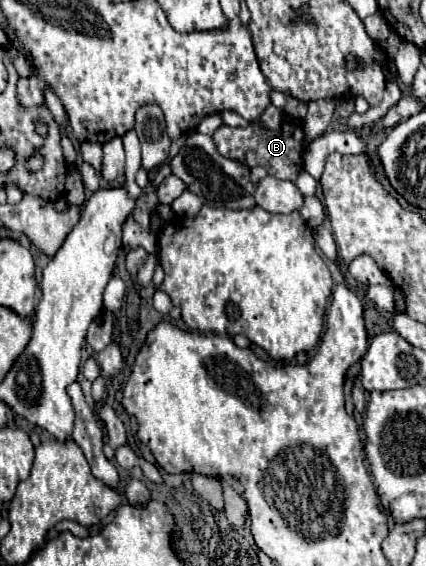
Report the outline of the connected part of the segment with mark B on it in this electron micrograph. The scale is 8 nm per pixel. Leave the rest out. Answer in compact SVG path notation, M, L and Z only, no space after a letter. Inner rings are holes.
M269 106L259 118L263 126L251 124L247 128L229 128L221 126L213 134L213 142L221 156L237 160L249 168L263 166L271 176L279 180L295 180L301 170L301 150L303 150L303 128L297 122L289 122L281 110Z

